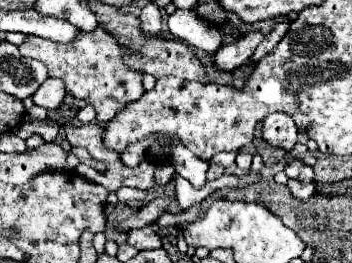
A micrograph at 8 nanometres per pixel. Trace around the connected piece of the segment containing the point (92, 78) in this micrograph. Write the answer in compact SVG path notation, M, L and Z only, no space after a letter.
M101 25L91 31L77 31L77 37L71 43L55 43L37 35L25 35L25 41L19 45L23 57L39 59L47 65L49 77L59 77L65 81L67 93L77 99L85 99L97 109L97 121L109 121L123 105L139 99L143 95L143 73L129 69L123 55L129 53L119 39L103 29Z

